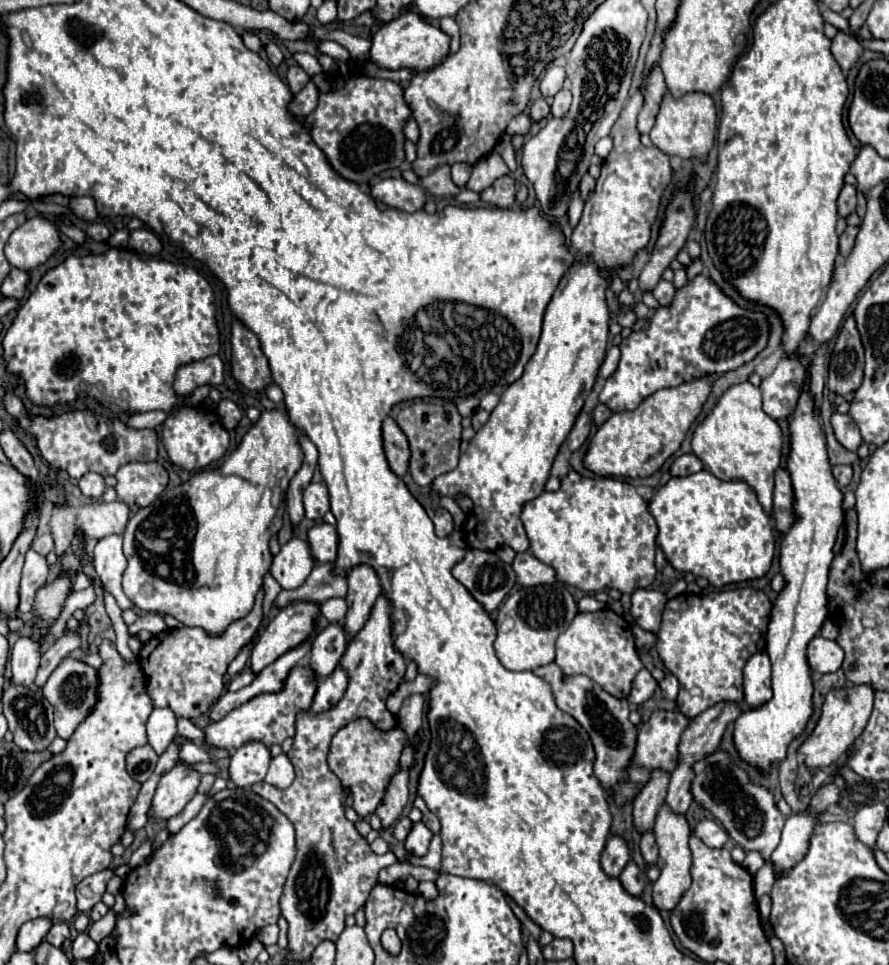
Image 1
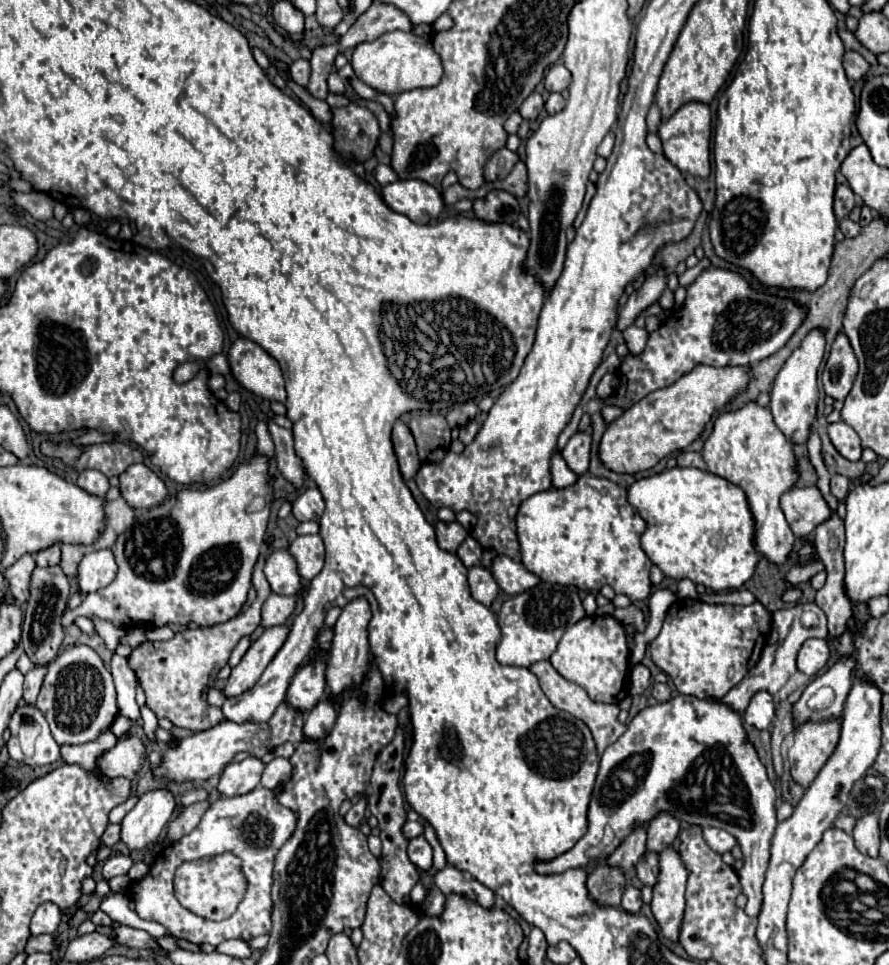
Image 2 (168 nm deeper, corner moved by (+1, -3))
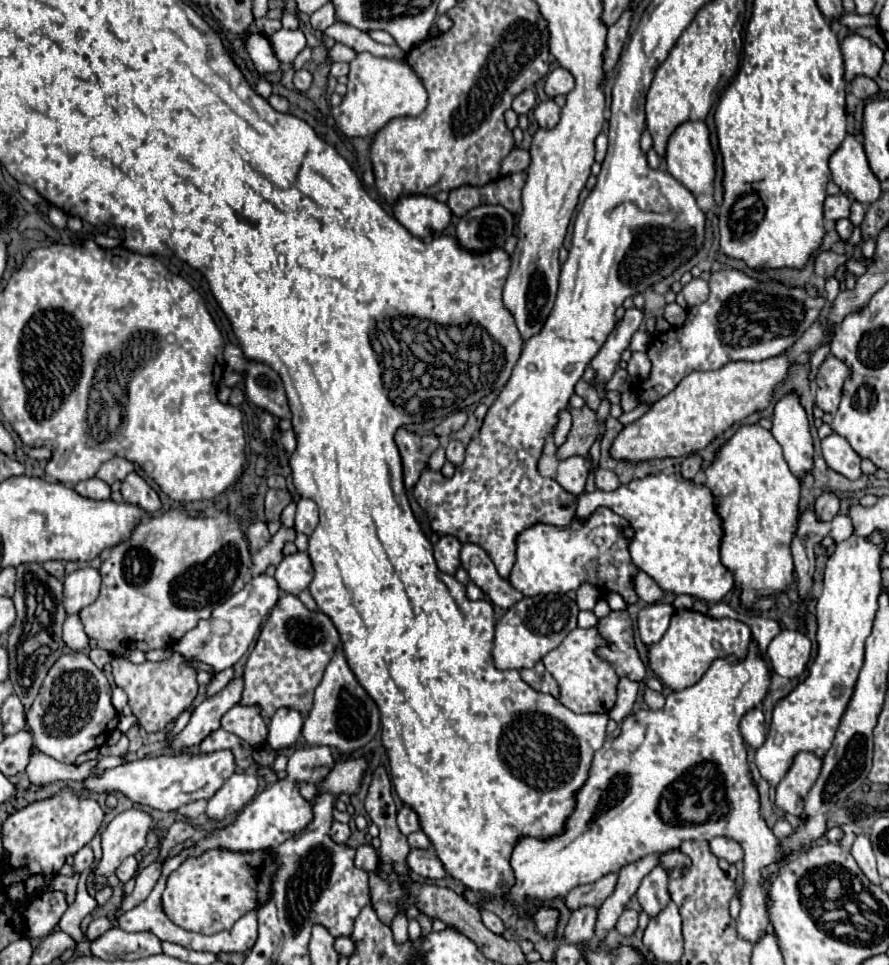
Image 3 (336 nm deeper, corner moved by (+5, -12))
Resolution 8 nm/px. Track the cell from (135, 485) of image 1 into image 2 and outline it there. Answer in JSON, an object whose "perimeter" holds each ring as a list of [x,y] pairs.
{"perimeter":[[[143,463],[131,465],[119,479],[121,495],[133,509],[157,507],[167,497],[165,483]]]}

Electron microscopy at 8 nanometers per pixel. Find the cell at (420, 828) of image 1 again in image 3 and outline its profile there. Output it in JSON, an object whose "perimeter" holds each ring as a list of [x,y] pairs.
{"perimeter":[[[433,848],[411,850],[407,856],[407,864],[415,874],[419,874],[423,878],[431,878],[431,880],[445,878],[445,868],[443,868],[441,860],[435,856]]]}

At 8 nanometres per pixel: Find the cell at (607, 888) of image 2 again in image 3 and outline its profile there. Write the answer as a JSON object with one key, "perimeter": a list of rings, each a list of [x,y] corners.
{"perimeter":[[[581,906],[573,910],[567,926],[565,926],[565,942],[569,944],[583,944],[595,936],[599,906]]]}

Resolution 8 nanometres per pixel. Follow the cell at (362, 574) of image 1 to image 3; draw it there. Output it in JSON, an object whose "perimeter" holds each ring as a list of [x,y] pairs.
{"perimeter":[[[343,646],[335,648],[335,656],[331,658],[329,666],[325,668],[325,676],[315,690],[313,708],[303,724],[303,738],[309,746],[331,746],[343,754],[351,754],[373,740],[379,730],[379,710],[365,688],[357,682],[353,670],[349,668]]]}

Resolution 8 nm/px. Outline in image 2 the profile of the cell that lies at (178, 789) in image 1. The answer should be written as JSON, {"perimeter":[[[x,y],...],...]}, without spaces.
{"perimeter":[[[153,789],[139,797],[137,805],[121,821],[121,841],[131,849],[155,843],[171,821],[175,797],[165,789]]]}

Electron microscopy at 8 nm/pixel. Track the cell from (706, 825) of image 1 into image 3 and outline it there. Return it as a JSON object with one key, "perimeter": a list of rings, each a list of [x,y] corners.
{"perimeter":[[[713,838],[709,840],[709,848],[717,858],[725,858],[729,864],[735,864],[743,858],[741,846],[731,838]]]}

